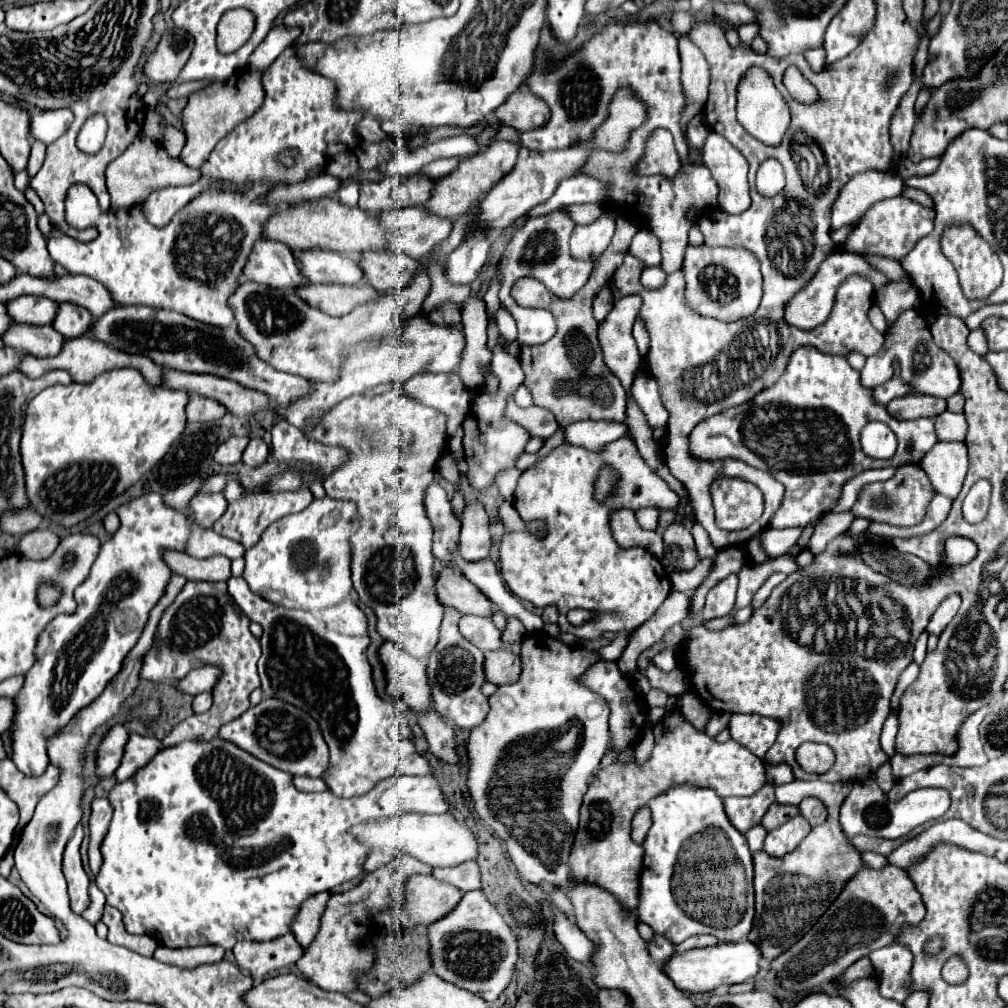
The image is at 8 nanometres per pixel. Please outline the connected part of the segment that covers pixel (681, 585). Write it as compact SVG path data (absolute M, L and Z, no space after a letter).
M707 559L707 561L703 561L701 565L697 565L693 571L689 571L687 575L685 575L685 573L673 573L673 575L671 575L673 589L675 589L675 591L683 591L683 593L691 593L691 591L707 577L711 565L713 565L713 561Z

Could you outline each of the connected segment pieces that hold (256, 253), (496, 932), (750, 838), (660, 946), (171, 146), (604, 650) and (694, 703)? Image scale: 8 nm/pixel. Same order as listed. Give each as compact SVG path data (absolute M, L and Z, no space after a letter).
M257 241L245 265L243 277L247 281L277 289L297 289L305 283L305 277L295 263L293 251L287 245L275 241Z
M481 891L465 893L457 903L457 909L441 917L441 921L433 921L433 925L427 925L427 931L433 973L461 989L477 993L489 1003L493 1003L505 991L517 961L517 939Z
M757 825L757 827L753 827L749 833L745 833L745 839L747 839L747 843L749 843L751 853L757 853L757 851L763 849L763 839L765 839L765 835L767 835L767 831L765 831L761 825Z
M653 935L653 939L651 941L647 941L647 949L649 949L649 955L653 957L653 961L657 963L657 965L663 965L669 957L671 957L671 953L673 953L673 943L667 939L667 937L661 937L661 935Z
M173 125L163 127L163 147L171 157L179 157L183 143L185 143L185 135L179 129L175 129Z
M619 633L609 645L599 647L595 653L597 653L601 659L605 659L605 661L617 661L617 659L621 657L623 649L625 649L627 643L629 643L629 637L631 637L631 633Z
M685 691L683 693L683 707L681 707L685 719L699 731L705 729L705 723L707 719L711 717L709 709L699 701L699 697L693 693L693 691Z

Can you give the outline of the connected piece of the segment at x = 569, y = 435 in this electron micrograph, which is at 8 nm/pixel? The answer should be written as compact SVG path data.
M577 421L561 429L563 441L569 445L579 445L591 451L603 449L607 443L625 435L623 423L605 423L605 421Z

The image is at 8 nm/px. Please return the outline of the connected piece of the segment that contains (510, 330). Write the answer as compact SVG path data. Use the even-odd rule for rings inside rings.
M500 307L496 313L496 323L499 333L513 341L517 337L517 329L515 329L515 321L513 321L513 315L509 313L505 307Z

